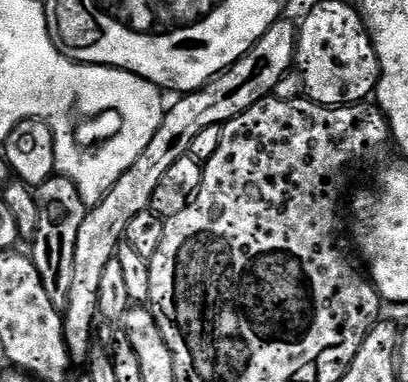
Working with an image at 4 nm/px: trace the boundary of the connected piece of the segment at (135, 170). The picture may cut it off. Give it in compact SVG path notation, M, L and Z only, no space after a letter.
M288 19L277 21L259 38L255 47L251 47L251 51L247 51L247 55L239 58L232 67L224 69L218 77L213 78L202 89L196 89L194 93L178 96L176 98L177 102L174 105L172 102L166 108L165 118L159 123L159 131L155 131L151 143L147 143L147 147L143 150L143 155L139 155L139 159L135 159L135 163L131 163L131 167L127 167L127 171L123 171L123 175L119 175L115 187L111 187L111 191L107 191L105 198L86 212L83 224L79 226L79 236L75 238L75 271L71 282L69 307L63 313L65 318L65 342L69 344L69 356L74 362L85 363L89 357L89 350L95 344L93 324L99 321L99 310L97 308L99 282L103 279L103 270L107 267L107 263L116 258L117 249L124 242L127 223L131 223L131 219L135 219L135 215L139 215L139 211L149 208L151 195L155 195L156 185L163 180L165 172L178 159L189 156L189 148L192 141L195 140L195 135L199 135L199 131L203 131L212 125L224 125L225 122L238 117L243 111L247 111L255 103L265 100L276 90L279 79L283 79L283 75L287 75L294 68L297 56L297 31L298 26L294 22L292 25Z

